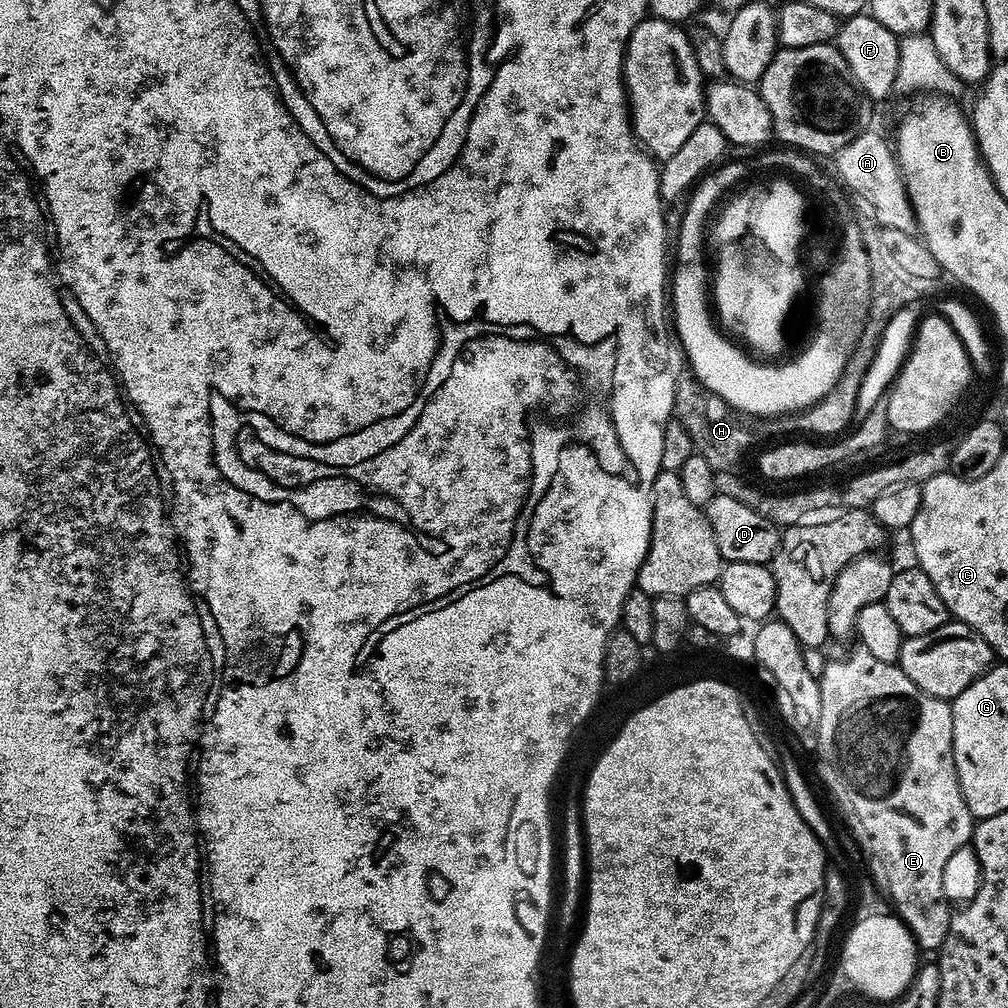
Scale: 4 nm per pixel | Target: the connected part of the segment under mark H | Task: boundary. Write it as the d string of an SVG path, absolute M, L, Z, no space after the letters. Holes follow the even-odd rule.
M873 255L870 260L872 274L872 301L868 304L868 317L860 336L852 345L852 353L844 364L838 382L817 404L803 409L795 414L781 414L775 418L754 416L750 412L741 412L733 404L728 404L714 390L710 390L695 375L684 374L676 382L674 418L686 426L686 434L690 434L695 455L706 458L716 472L726 472L737 467L736 463L751 450L755 444L763 445L767 436L776 436L779 432L796 432L801 428L804 432L816 438L836 438L845 431L844 427L851 425L855 418L855 408L858 406L859 391L862 388L866 372L879 350L880 340L883 338L887 324L896 311L908 305L915 305L921 299L921 292L908 283L905 276L888 268L882 257ZM828 436L828 437L820 437Z

